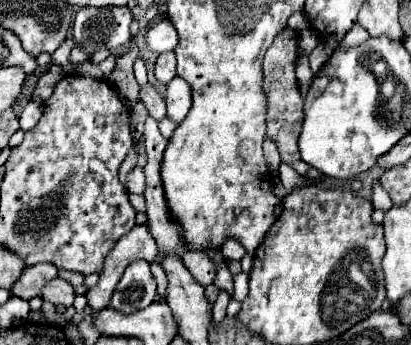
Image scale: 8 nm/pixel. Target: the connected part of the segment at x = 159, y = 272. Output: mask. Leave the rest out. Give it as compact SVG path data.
M152 262L152 274L156 276L156 282L158 282L158 295L164 298L166 296L168 280L166 280L164 270L160 266L156 266L156 262Z

